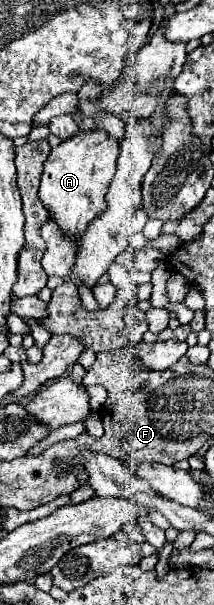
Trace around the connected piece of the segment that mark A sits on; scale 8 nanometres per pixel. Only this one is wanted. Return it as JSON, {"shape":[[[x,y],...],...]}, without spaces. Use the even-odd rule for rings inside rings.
{"shape":[[[103,129],[79,131],[73,137],[61,141],[59,147],[51,149],[41,175],[39,197],[49,209],[51,219],[57,221],[67,235],[73,235],[75,239],[81,237],[81,233],[85,233],[85,225],[89,225],[89,221],[101,213],[99,209],[105,207],[105,189],[113,179],[117,155],[117,139],[113,139]]]}

